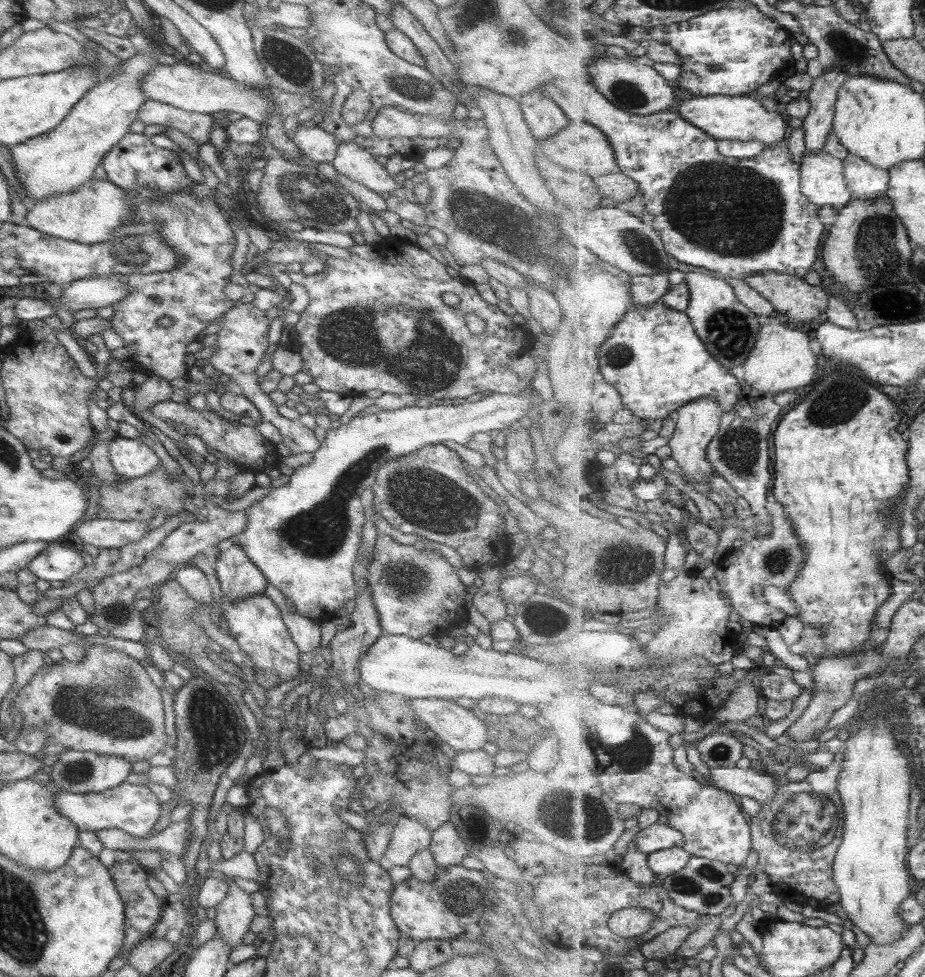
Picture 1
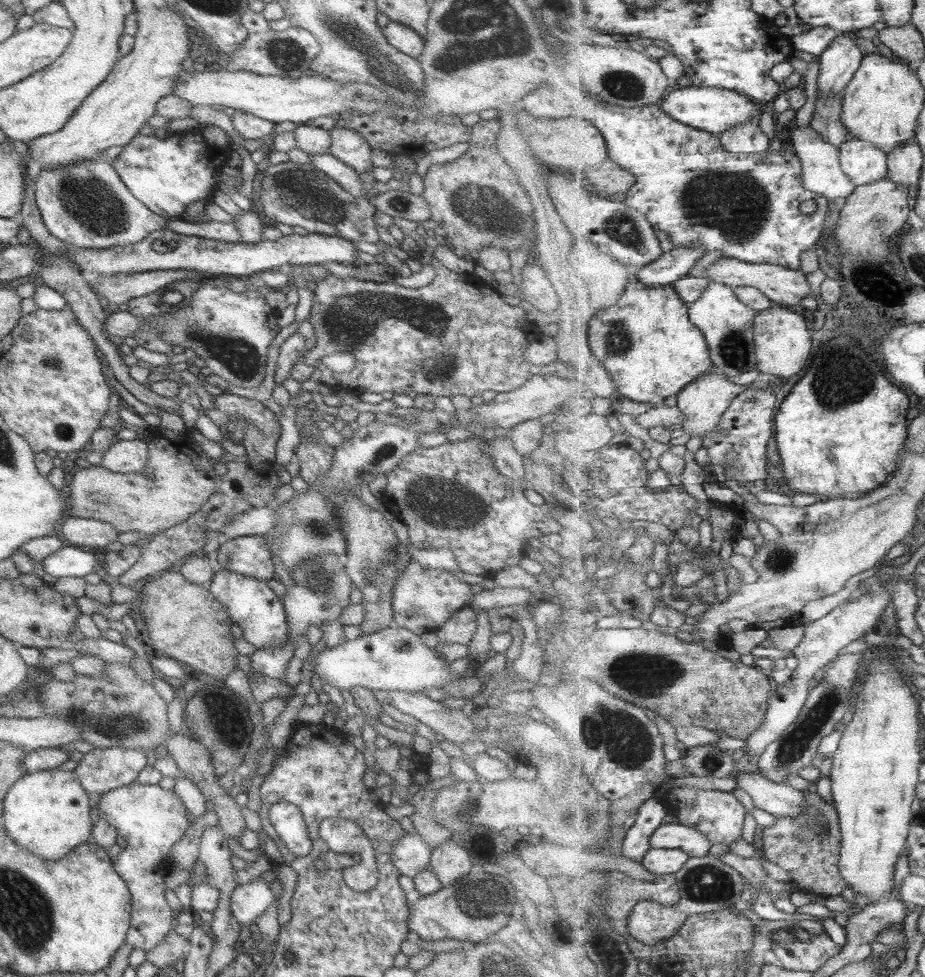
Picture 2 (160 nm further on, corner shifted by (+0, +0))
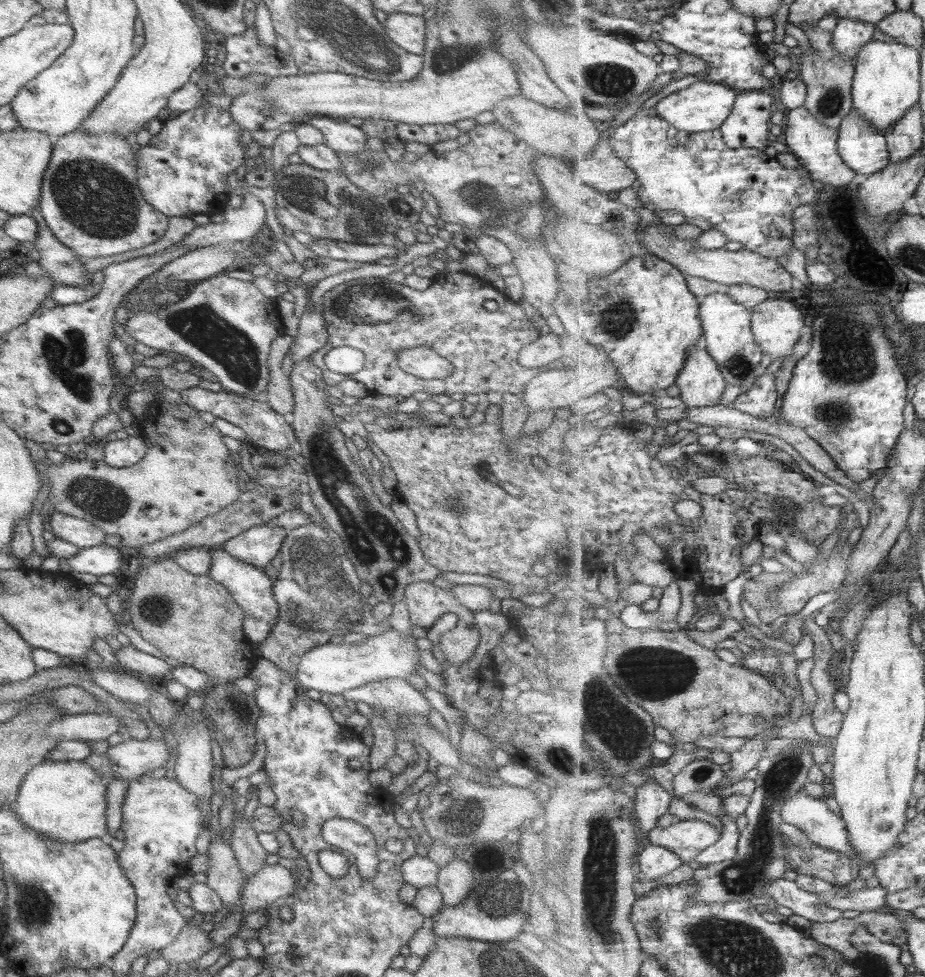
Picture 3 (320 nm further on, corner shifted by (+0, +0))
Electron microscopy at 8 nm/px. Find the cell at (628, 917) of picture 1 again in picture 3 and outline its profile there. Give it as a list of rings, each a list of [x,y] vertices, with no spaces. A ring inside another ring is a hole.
[[[800,739],[799,746],[777,750],[776,754],[765,755],[758,764],[759,774],[755,780],[756,789],[751,795],[746,818],[748,826],[740,832],[738,854],[735,860],[709,864],[704,868],[695,869],[692,882],[698,886],[694,894],[694,903],[722,903],[743,902],[753,897],[761,897],[767,891],[768,884],[785,876],[790,870],[787,862],[788,839],[779,831],[779,824],[783,824],[781,805],[801,792],[811,767],[815,765],[812,754],[808,750],[808,740]]]

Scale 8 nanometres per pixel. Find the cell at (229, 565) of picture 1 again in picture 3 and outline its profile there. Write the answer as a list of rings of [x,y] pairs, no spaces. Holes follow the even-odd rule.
[[[275,525],[251,526],[233,538],[227,539],[222,548],[238,561],[263,569],[278,554],[286,529]]]

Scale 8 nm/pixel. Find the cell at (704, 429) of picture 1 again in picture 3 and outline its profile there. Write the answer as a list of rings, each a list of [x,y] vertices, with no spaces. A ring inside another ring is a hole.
[[[695,344],[689,350],[687,364],[679,374],[676,386],[680,389],[683,405],[694,409],[719,405],[719,398],[730,384],[711,354],[701,344]]]

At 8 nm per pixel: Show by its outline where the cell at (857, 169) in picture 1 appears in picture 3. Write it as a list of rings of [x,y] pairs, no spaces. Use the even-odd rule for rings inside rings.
[[[853,109],[838,128],[838,151],[859,174],[878,173],[889,166],[890,147],[886,134]]]

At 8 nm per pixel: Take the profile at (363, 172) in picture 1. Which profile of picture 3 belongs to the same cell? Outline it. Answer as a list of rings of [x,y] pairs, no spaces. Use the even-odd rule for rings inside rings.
[[[307,116],[303,121],[318,130],[324,138],[322,143],[333,151],[350,155],[364,147],[366,134],[359,127],[343,120]]]

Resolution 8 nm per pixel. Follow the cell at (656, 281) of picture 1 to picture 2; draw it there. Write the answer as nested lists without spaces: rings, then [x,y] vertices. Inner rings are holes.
[[[674,247],[657,260],[638,268],[636,276],[639,281],[652,287],[671,285],[677,279],[686,277],[697,260],[705,256],[705,252],[703,247]]]

